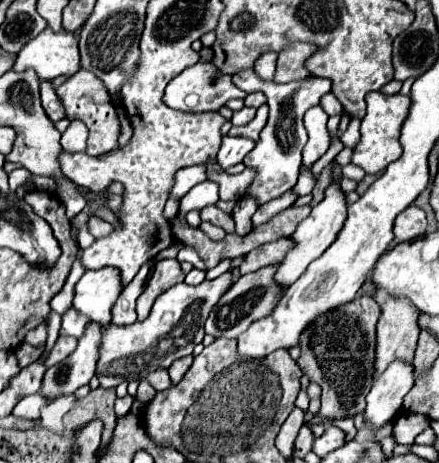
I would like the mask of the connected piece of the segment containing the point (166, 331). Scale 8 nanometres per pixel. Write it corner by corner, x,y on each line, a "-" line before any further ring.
232,271
222,273
212,281
202,281
200,285
178,283
162,293
150,315
144,321
136,321
132,325
106,325
102,327
102,343
100,357
96,363
96,377
100,379
100,387
116,387
122,381
144,379
154,369
168,369
172,361
190,355
194,349
194,337
200,339
200,331
208,313
218,305
220,297
232,287

